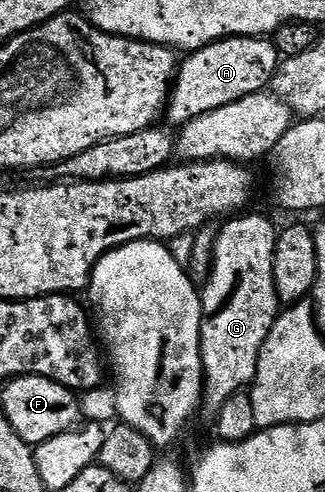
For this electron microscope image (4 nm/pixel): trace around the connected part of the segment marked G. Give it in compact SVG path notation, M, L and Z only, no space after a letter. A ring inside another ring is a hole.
M240 214L229 219L215 237L212 250L210 275L202 288L202 315L200 318L200 357L204 363L203 407L209 408L212 414L219 413L220 407L235 392L245 391L256 376L256 367L262 346L274 326L282 305L276 293L274 278L274 258L276 257L275 228L264 216Z

